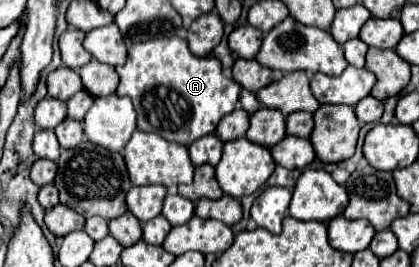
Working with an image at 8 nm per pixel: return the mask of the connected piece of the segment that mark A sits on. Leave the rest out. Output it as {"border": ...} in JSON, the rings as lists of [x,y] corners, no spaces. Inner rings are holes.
{"border":[[[181,37],[133,43],[127,63],[115,67],[115,71],[119,75],[117,95],[131,97],[137,111],[137,129],[157,133],[185,147],[213,133],[217,123],[235,109],[241,91],[239,83],[223,75],[219,59],[195,57]]]}

